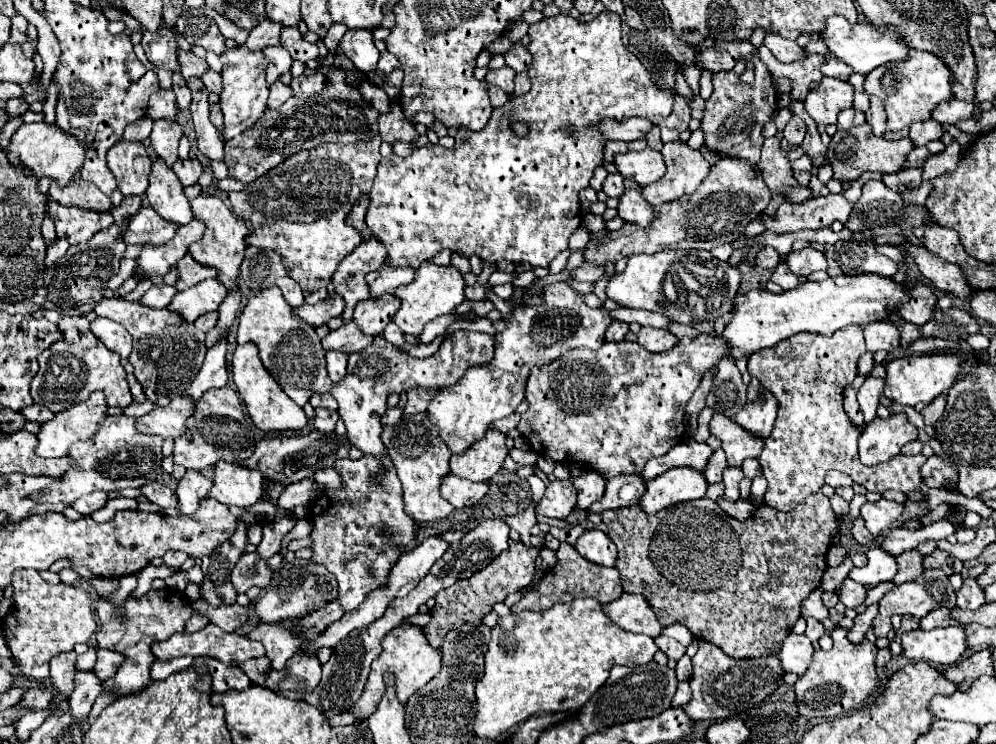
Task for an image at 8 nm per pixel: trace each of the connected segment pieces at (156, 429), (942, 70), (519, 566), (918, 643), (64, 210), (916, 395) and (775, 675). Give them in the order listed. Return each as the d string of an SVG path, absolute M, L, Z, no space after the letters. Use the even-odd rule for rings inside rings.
M177 396L165 408L155 408L137 420L137 430L161 438L177 438L187 430L187 420L195 412L195 400Z
M913 50L909 60L897 64L883 64L865 76L867 94L875 94L881 98L887 110L887 128L893 132L901 132L905 126L913 122L923 122L931 118L931 112L939 102L951 100L953 96L953 72L949 66L931 52Z
M511 540L509 550L501 552L501 556L497 556L497 560L493 560L493 564L489 564L489 568L481 568L481 572L477 572L477 576L471 576L469 580L457 580L457 584L453 584L451 588L445 588L441 592L437 592L435 600L435 608L431 610L433 620L425 626L425 634L429 636L429 642L433 646L441 646L445 640L445 634L453 628L459 628L463 624L473 624L477 626L481 622L481 616L485 616L487 612L491 612L491 606L495 602L503 602L507 594L517 592L519 588L531 584L533 576L535 576L535 564L539 558L539 548L535 546L527 546L521 540Z
M947 626L925 630L911 630L901 636L903 656L909 660L925 660L931 664L955 666L967 650L963 626Z
M55 200L47 202L47 216L53 220L57 236L69 244L83 244L101 228L113 224L109 212L93 212L79 206L63 206Z
M949 352L949 354L921 354L921 356L905 356L889 362L887 368L887 384L885 384L885 396L893 398L893 402L903 406L915 406L919 402L929 404L937 396L945 394L957 380L957 374L961 370L961 352Z
M699 642L699 650L693 656L693 678L689 680L693 698L685 706L685 712L689 712L695 722L733 718L759 706L767 696L771 696L779 688L779 680L783 678L783 674L785 670L781 666L779 652L769 652L761 658L735 660L721 648L709 642Z

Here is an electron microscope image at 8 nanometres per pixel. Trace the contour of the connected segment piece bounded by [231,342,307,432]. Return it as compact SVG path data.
M241 344L233 352L233 382L237 386L239 396L243 398L247 412L253 420L253 424L261 430L301 430L307 424L307 416L301 406L297 406L281 388L279 384L269 376L265 366L259 358L259 348L255 344Z

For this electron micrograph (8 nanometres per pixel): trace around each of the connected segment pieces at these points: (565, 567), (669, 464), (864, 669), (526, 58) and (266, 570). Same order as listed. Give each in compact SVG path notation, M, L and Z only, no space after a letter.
M561 544L557 550L557 566L553 570L549 570L541 584L537 586L537 590L527 592L513 608L511 612L521 612L521 610L547 610L557 602L571 602L575 598L595 598L601 604L607 604L611 600L617 600L623 594L621 588L621 580L619 580L619 572L617 568L605 568L599 564L593 564L589 560L585 560L571 544Z
M687 440L687 442L677 444L665 456L649 460L649 464L645 464L645 472L641 472L639 476L645 480L653 480L655 476L661 476L663 472L667 472L669 468L675 468L675 466L689 466L695 470L703 470L711 454L713 454L713 448L709 444L705 444L705 442L699 444L695 440Z
M835 628L831 632L833 648L829 652L817 648L813 656L813 664L809 672L805 672L795 684L795 696L799 714L805 718L835 718L857 708L863 708L865 702L875 694L879 688L879 676L875 670L875 656L877 646L863 638L859 644L851 644L847 640L847 628Z
M521 42L513 44L513 48L509 52L505 52L503 56L505 56L505 64L511 66L515 72L527 72L533 62L531 52Z
M253 552L253 554L243 554L239 558L239 562L235 564L235 568L231 572L231 582L237 592L245 594L253 586L267 588L271 584L273 576L275 576L275 572L267 564L267 560L261 558L257 552Z

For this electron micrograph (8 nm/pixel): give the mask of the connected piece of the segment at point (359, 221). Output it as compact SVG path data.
M363 196L363 198L361 198L361 204L357 204L357 208L349 214L349 218L351 218L349 222L351 222L357 230L361 230L361 234L363 234L365 240L367 240L369 234L371 234L369 228L367 228L367 224L365 224L365 220L363 220L363 218L365 218L365 212L367 212L367 206L369 206L369 196Z

